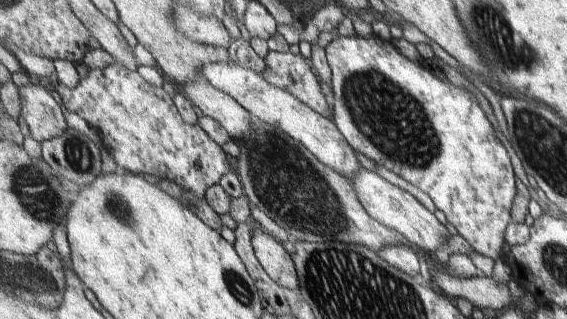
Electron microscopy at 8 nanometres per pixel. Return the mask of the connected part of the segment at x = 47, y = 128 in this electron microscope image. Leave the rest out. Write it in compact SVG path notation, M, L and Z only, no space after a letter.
M34 78L28 85L20 87L22 117L30 130L29 135L41 144L59 137L68 128L65 117L63 117L63 107L59 106L59 103L53 99L47 90L46 82L38 82Z

